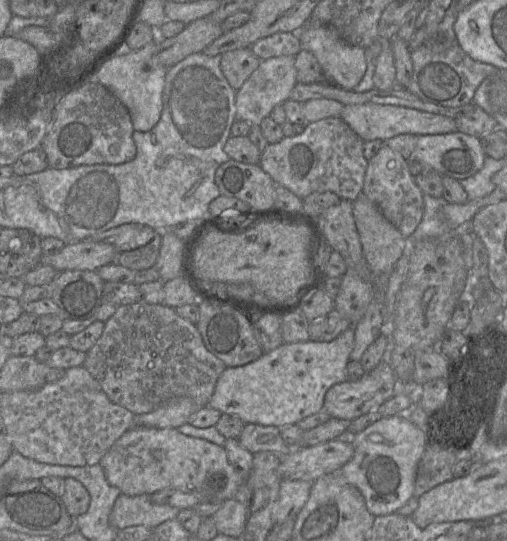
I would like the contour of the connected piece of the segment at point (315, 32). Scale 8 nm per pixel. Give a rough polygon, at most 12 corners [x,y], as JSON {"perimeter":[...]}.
{"perimeter":[[309,23],[301,48],[337,86],[353,90],[367,68],[364,48]]}

